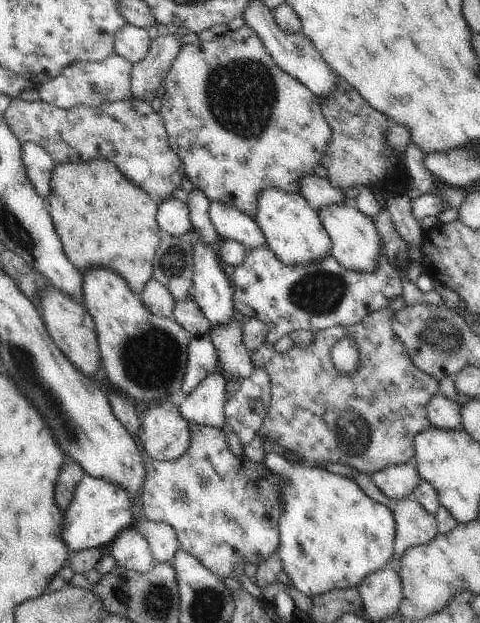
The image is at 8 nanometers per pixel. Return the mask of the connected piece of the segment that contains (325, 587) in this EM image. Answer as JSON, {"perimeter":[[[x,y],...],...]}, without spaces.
{"perimeter":[[[266,450],[264,464],[278,477],[281,484],[281,500],[283,502],[282,514],[279,520],[279,547],[278,554],[281,558],[283,571],[291,580],[291,584],[296,587],[302,594],[306,594],[311,598],[316,595],[327,593],[334,589],[351,589],[359,587],[362,579],[370,573],[392,564],[392,558],[395,554],[395,518],[393,511],[387,506],[376,502],[373,498],[370,498],[361,488],[360,485],[351,478],[334,474],[324,469],[324,467],[313,467],[304,462],[288,461],[282,453],[276,450]]]}

